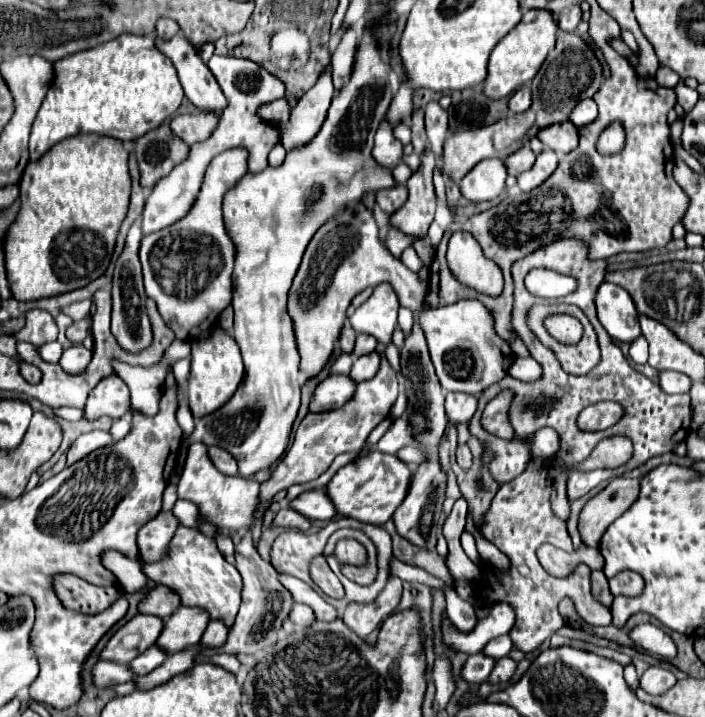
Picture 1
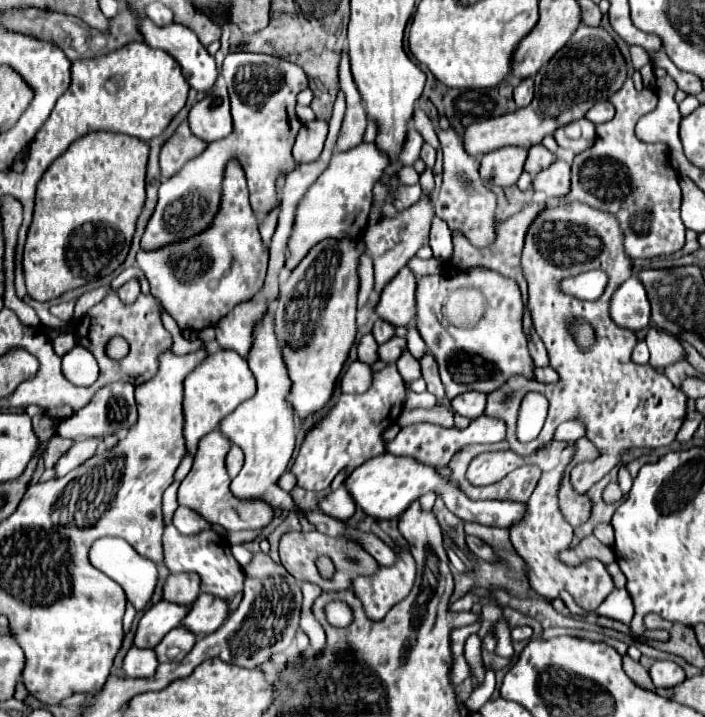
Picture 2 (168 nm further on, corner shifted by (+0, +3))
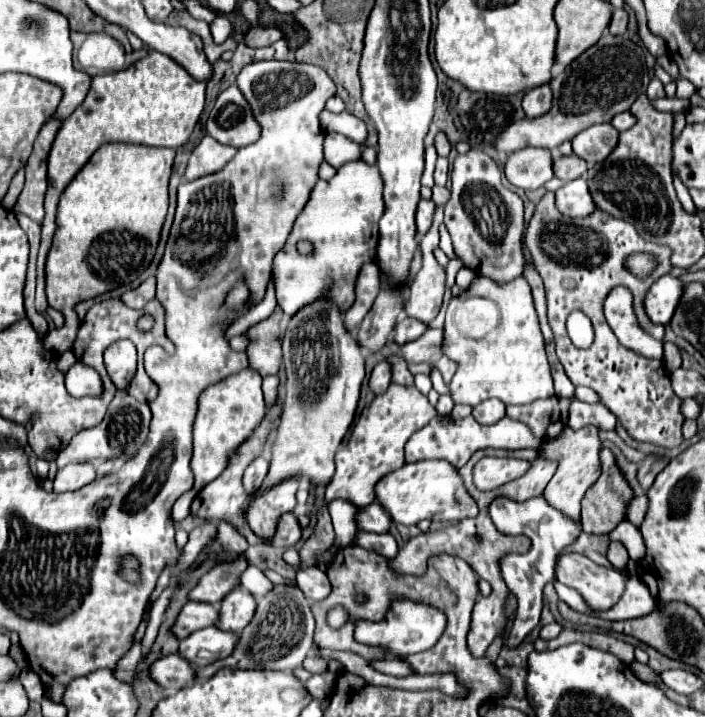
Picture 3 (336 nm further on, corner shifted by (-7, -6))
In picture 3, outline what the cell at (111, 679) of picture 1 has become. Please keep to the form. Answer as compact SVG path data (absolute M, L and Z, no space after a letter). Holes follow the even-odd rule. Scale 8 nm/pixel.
M176 653L156 659L148 667L148 675L156 685L160 685L162 689L168 689L168 695L174 695L184 685L194 681L194 669L188 665L186 659L182 659Z

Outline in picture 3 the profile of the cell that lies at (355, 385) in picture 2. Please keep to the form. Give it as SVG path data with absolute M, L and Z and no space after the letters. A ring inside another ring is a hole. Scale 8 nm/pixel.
M382 361L372 369L372 375L368 379L368 387L374 395L382 395L388 389L388 383L390 383L390 369L388 369L386 361Z

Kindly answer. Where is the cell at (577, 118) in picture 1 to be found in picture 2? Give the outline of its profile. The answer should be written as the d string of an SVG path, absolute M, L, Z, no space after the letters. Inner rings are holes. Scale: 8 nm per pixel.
M599 102L599 104L595 104L589 112L587 112L587 120L591 120L591 122L595 122L595 124L603 124L603 122L607 122L607 120L611 120L615 116L615 108L613 108L613 104L611 102Z

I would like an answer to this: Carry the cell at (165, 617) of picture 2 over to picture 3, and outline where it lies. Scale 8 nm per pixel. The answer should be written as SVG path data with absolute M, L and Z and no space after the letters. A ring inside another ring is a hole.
M186 603L180 611L180 615L176 617L176 623L172 625L172 635L176 639L186 639L190 633L210 627L216 623L218 617L218 609L210 603Z

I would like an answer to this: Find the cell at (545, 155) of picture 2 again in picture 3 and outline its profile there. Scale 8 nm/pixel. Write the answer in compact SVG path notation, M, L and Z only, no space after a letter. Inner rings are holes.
M554 155L554 159L552 159L552 169L554 169L554 175L556 175L558 179L562 179L562 181L572 181L572 179L582 177L588 167L586 167L586 161L582 161L582 159L576 157L576 155L568 155L568 157L564 157L564 155L556 157L556 155Z

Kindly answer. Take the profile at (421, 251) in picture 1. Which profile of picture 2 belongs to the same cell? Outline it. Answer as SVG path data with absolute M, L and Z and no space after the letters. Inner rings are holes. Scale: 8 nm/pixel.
M423 196L411 208L407 208L391 218L383 218L377 224L369 224L369 228L363 234L365 248L371 252L373 266L375 266L375 294L371 296L371 300L367 304L369 310L375 308L375 304L379 300L379 292L383 292L383 288L389 284L389 280L393 280L395 274L417 254L417 250L429 242L429 226L431 226L433 214L435 214L433 202L427 196Z

